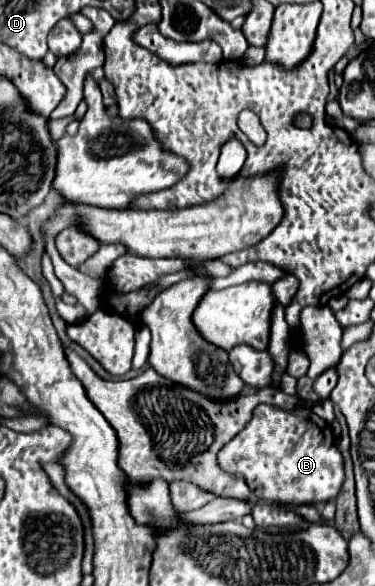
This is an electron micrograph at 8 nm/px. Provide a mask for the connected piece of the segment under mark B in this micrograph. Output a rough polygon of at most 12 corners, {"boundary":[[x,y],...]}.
{"boundary":[[258,405],[218,451],[254,499],[324,507],[344,485],[330,423]]}

